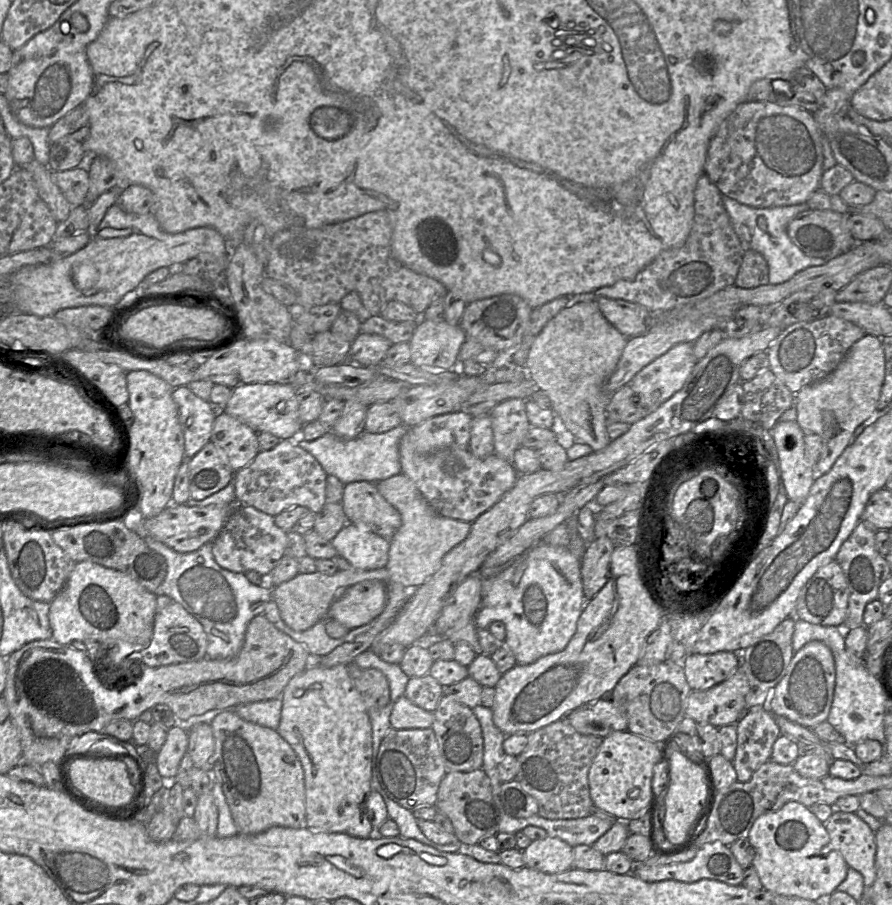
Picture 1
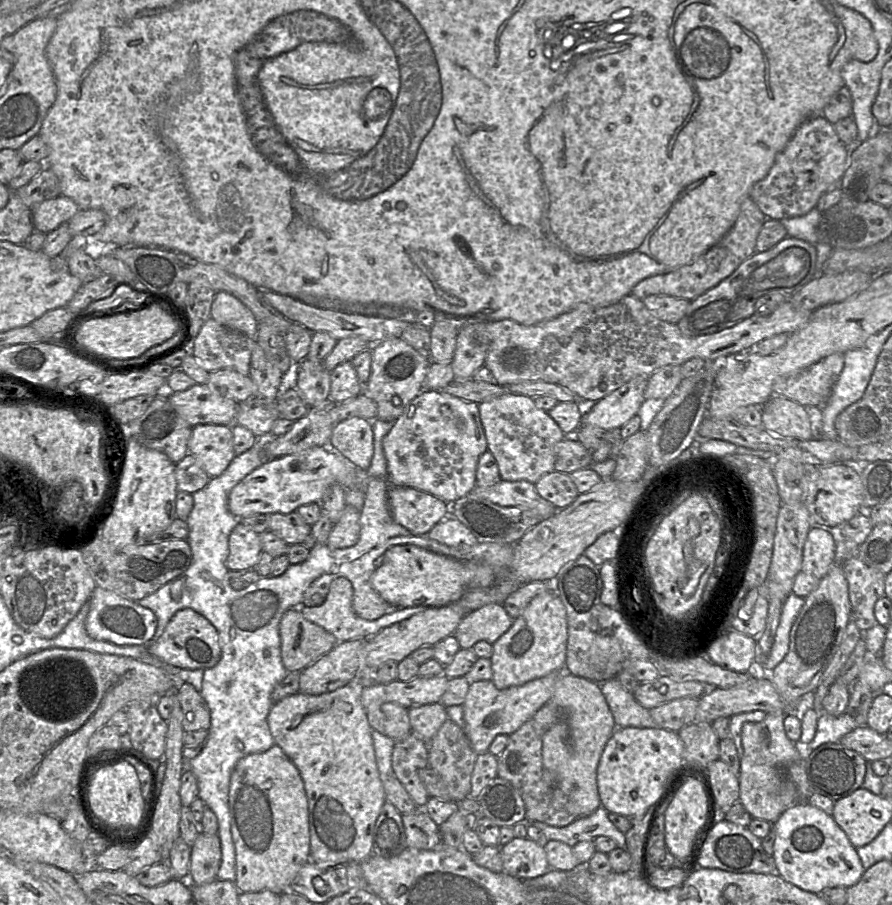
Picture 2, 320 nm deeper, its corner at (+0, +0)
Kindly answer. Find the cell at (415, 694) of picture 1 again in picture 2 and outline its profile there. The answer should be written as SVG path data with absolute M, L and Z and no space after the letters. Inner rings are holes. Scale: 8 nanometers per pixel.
M441 703L413 706L408 714L412 732L428 743L448 719L446 707Z

